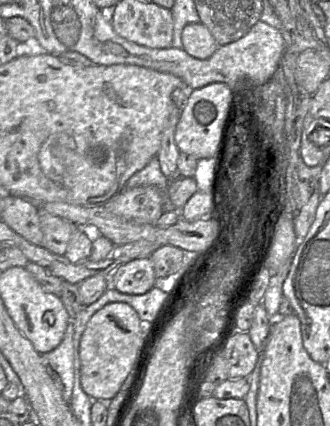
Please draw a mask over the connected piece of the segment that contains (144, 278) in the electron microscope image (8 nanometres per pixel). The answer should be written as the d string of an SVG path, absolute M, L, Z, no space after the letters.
M145 257L122 264L109 280L110 287L121 293L142 295L155 286L157 278L150 257Z

